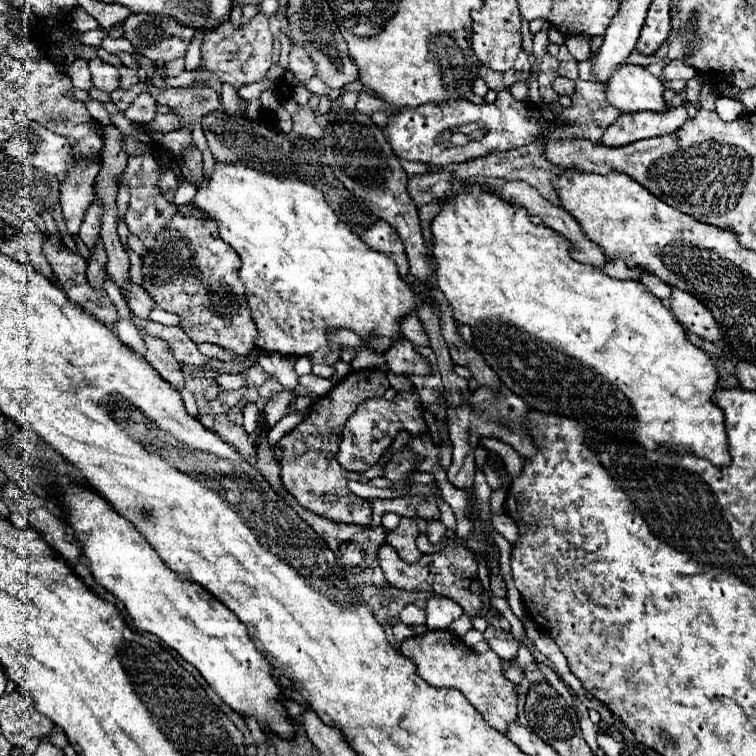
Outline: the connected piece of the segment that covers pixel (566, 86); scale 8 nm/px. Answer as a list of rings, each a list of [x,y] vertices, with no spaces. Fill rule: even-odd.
[[[557,77],[553,89],[555,89],[559,95],[567,95],[567,97],[571,97],[571,95],[575,93],[575,81],[565,79],[565,77]]]

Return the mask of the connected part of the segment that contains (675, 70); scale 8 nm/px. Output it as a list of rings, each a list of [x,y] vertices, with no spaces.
[[[671,61],[671,63],[665,65],[665,69],[663,69],[663,77],[665,77],[667,81],[673,81],[673,79],[685,79],[685,81],[689,81],[689,79],[695,77],[695,75],[697,75],[697,71],[689,69],[689,65],[677,65],[677,61]]]

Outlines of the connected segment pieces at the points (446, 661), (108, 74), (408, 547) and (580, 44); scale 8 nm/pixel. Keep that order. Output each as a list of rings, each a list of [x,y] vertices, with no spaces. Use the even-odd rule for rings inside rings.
[[[447,629],[427,631],[425,635],[407,639],[401,643],[399,651],[415,663],[417,675],[429,685],[461,691],[493,729],[505,733],[507,723],[517,721],[517,695],[513,691],[513,683],[503,677],[501,657],[497,657],[493,651],[475,655],[457,635]]]
[[[101,57],[89,59],[89,69],[93,73],[93,85],[101,91],[115,91],[119,87],[119,73],[113,65],[105,63]]]
[[[403,517],[401,523],[399,523],[399,527],[395,531],[387,533],[385,541],[387,541],[387,545],[391,545],[397,551],[397,555],[405,563],[413,563],[413,561],[417,561],[417,557],[421,557],[421,551],[415,545],[417,535],[419,535],[417,525],[411,519]]]
[[[583,33],[577,35],[569,35],[565,39],[565,45],[569,49],[569,53],[577,59],[577,61],[585,61],[591,53],[591,37],[585,37]]]

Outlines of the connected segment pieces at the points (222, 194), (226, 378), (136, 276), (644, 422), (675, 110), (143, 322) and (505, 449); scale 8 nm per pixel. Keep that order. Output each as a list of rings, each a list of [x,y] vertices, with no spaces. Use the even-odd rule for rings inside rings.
[[[217,161],[213,171],[211,173],[203,173],[203,181],[201,183],[195,183],[197,187],[197,193],[193,197],[193,205],[207,217],[207,219],[213,219],[219,227],[219,237],[229,243],[241,257],[241,269],[239,269],[239,277],[241,281],[245,283],[247,287],[247,303],[251,307],[251,313],[253,313],[253,321],[259,329],[259,339],[257,339],[257,347],[261,351],[277,351],[277,353],[283,353],[283,355],[289,355],[289,357],[303,357],[303,355],[309,355],[317,349],[323,349],[329,345],[327,341],[327,329],[331,327],[345,327],[345,329],[351,329],[355,331],[357,335],[361,337],[389,337],[391,341],[399,339],[401,337],[401,329],[399,329],[399,319],[405,315],[405,313],[411,313],[415,307],[417,307],[417,293],[413,293],[413,289],[409,289],[409,285],[399,277],[397,273],[397,267],[395,263],[385,255],[385,253],[379,253],[379,251],[373,251],[371,247],[367,247],[355,233],[349,231],[349,227],[345,223],[339,221],[339,217],[333,213],[333,209],[327,205],[325,197],[321,191],[317,191],[315,187],[299,181],[299,179],[293,179],[293,177],[275,177],[273,173],[261,173],[253,167],[247,167],[245,163],[237,161],[237,163],[221,163]]]
[[[219,375],[219,377],[217,377],[217,383],[223,385],[223,389],[227,389],[227,391],[247,387],[245,375]]]
[[[125,245],[125,251],[127,251],[129,261],[131,261],[131,267],[129,267],[129,271],[131,271],[131,279],[139,285],[139,283],[143,281],[143,279],[141,279],[141,259],[139,259],[139,255],[133,253],[133,249],[131,249],[129,245]]]
[[[459,181],[461,193],[455,191],[453,195],[447,197],[447,201],[441,205],[441,211],[437,217],[431,221],[431,233],[433,233],[433,249],[431,257],[437,263],[435,269],[435,281],[439,291],[445,295],[453,309],[453,317],[459,323],[467,323],[473,331],[473,345],[481,351],[489,367],[497,373],[503,385],[507,385],[513,393],[517,393],[527,407],[539,409],[543,413],[553,413],[553,415],[563,415],[571,419],[585,421],[601,431],[607,431],[611,435],[619,435],[625,439],[633,439],[645,449],[659,449],[661,445],[679,449],[681,453],[695,453],[713,465],[729,465],[731,457],[727,451],[727,433],[725,433],[725,423],[723,423],[723,413],[713,405],[711,395],[717,387],[717,371],[707,357],[705,351],[693,347],[687,337],[685,329],[681,327],[679,321],[675,321],[673,313],[657,299],[643,283],[639,281],[619,281],[611,279],[599,269],[593,269],[591,265],[581,265],[577,261],[571,261],[569,249],[565,249],[565,241],[557,241],[549,229],[543,225],[533,225],[527,211],[523,207],[517,207],[509,201],[503,201],[499,195],[495,195],[491,189],[487,189],[483,183],[465,183]]]
[[[685,105],[667,107],[661,113],[641,111],[641,113],[621,113],[619,119],[609,125],[603,133],[603,145],[629,145],[639,139],[671,135],[687,121]]]
[[[131,315],[129,317],[133,321],[135,327],[147,331],[149,335],[153,337],[159,337],[163,339],[171,351],[173,351],[173,357],[179,365],[189,365],[189,367],[199,367],[199,365],[205,365],[207,357],[199,353],[199,349],[193,345],[193,341],[189,341],[189,337],[185,337],[185,333],[181,333],[179,327],[167,327],[167,325],[159,325],[159,323],[153,323],[149,319],[141,319],[137,315]]]
[[[481,437],[480,442],[488,450],[490,449],[491,451],[497,452],[497,454],[502,457],[506,465],[506,470],[512,479],[520,476],[524,461],[510,445],[492,437]]]

